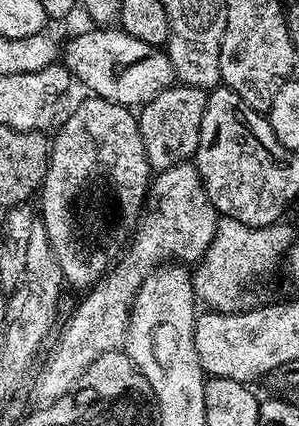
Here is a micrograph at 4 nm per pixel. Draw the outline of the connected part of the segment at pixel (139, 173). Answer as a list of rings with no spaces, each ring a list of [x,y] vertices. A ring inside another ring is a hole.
[[[88,96],[72,110],[72,115],[59,123],[60,131],[50,142],[48,171],[38,191],[38,218],[46,228],[50,248],[58,260],[63,281],[77,286],[80,292],[96,285],[112,269],[127,247],[146,206],[148,188],[154,171],[142,144],[137,115],[127,106],[119,106],[105,98]]]

